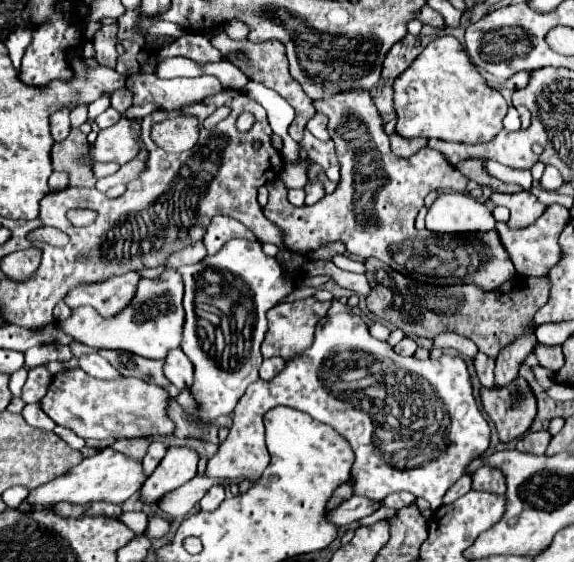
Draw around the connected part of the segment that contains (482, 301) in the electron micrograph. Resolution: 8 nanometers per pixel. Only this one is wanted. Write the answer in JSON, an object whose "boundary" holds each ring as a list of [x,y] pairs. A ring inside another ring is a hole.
{"boundary":[[[366,259],[366,277],[372,285],[372,293],[366,297],[368,309],[382,321],[394,323],[410,337],[434,339],[444,331],[454,331],[470,337],[490,357],[496,357],[500,349],[532,323],[534,311],[548,301],[550,291],[548,277],[514,277],[494,293],[484,293],[474,285],[422,285],[378,259]]]}

